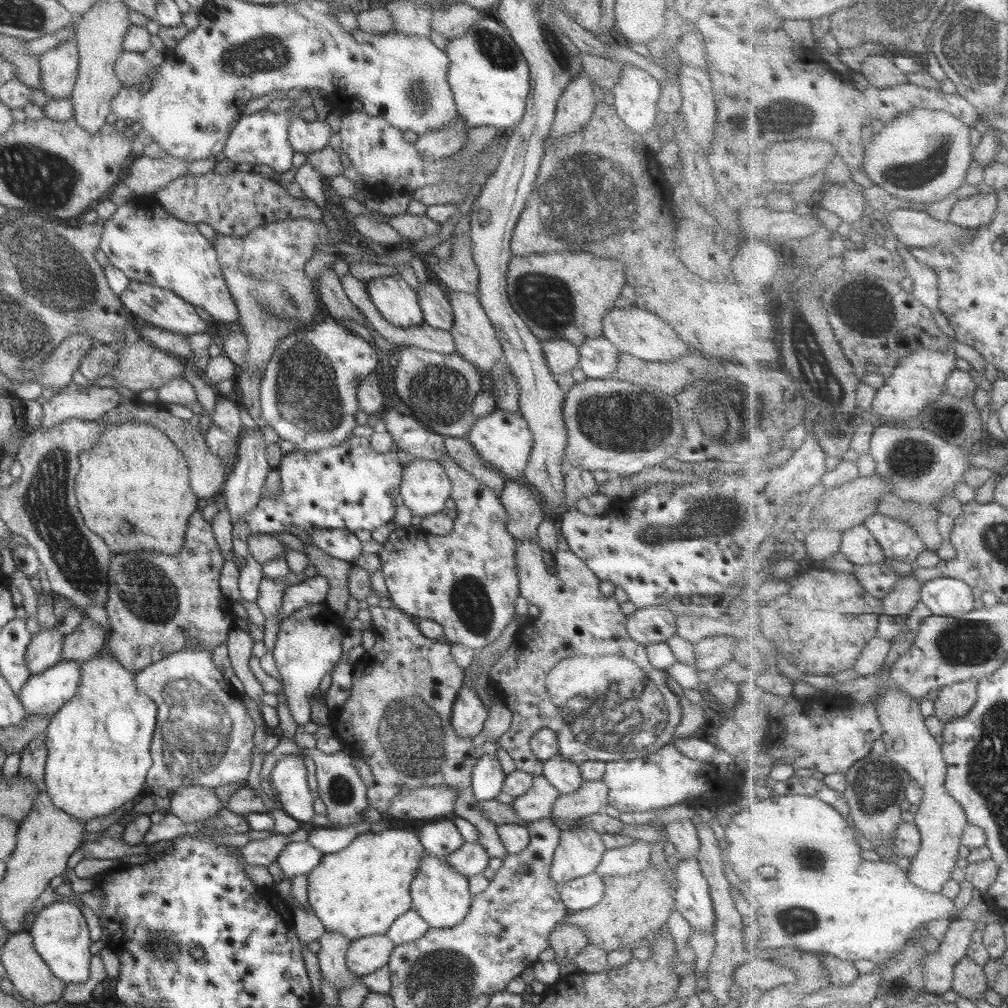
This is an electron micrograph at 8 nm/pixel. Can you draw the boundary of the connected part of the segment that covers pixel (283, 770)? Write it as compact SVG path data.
M287 754L275 762L268 779L280 808L297 821L312 823L315 813L306 774L303 758Z

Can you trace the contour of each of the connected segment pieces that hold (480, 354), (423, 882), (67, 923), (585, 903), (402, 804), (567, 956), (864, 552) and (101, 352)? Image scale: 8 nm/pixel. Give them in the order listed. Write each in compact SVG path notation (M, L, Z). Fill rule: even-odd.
M454 292L449 303L452 305L454 315L453 325L449 333L455 342L455 352L471 362L482 375L488 377L491 368L499 360L504 359L504 356L499 336L479 302L478 294Z
M425 852L420 862L418 875L410 885L413 910L416 911L432 928L450 928L460 924L471 907L469 880L456 873L444 857Z
M56 901L36 912L28 931L33 938L33 947L44 959L50 970L66 983L82 984L90 974L90 939L86 919L73 902Z
M590 873L581 878L574 878L564 888L559 888L562 900L568 909L586 911L594 908L604 896L605 885L598 873Z
M431 786L409 788L397 794L391 800L389 810L385 813L388 819L405 818L405 819L427 819L434 820L436 818L450 817L455 810L455 802L458 798L457 792L452 787L447 786Z
M564 921L558 923L548 937L549 947L555 952L555 961L560 965L572 963L574 957L589 944L587 934L579 926Z
M865 524L847 530L842 552L854 566L884 564L888 557L883 545Z
M94 344L85 353L77 368L88 380L97 380L111 374L119 356L116 349L108 344Z

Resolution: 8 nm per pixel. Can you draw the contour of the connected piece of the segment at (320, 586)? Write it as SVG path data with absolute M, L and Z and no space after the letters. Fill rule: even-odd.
M316 574L314 577L303 577L299 584L288 586L282 592L282 608L278 610L280 619L287 619L292 612L304 608L306 604L323 603L331 586L325 576Z

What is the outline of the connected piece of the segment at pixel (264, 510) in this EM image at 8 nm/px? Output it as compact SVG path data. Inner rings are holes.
M352 434L340 446L325 448L318 452L292 451L281 456L281 465L276 469L281 474L281 490L262 496L257 505L243 517L237 518L232 527L232 551L243 557L244 565L239 570L239 592L246 602L257 602L257 596L262 580L262 563L256 562L248 550L247 538L254 533L288 532L288 526L300 526L304 530L313 528L340 529L355 534L356 530L376 530L379 526L391 522L396 514L396 502L391 497L391 490L402 482L402 469L397 453L388 451L386 454L376 452L370 446L369 437Z

